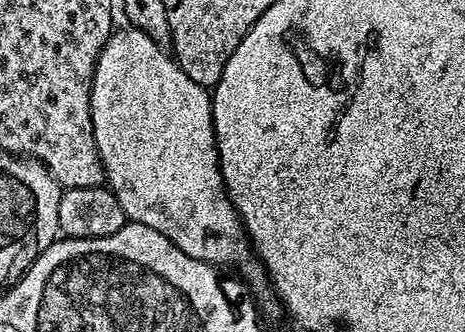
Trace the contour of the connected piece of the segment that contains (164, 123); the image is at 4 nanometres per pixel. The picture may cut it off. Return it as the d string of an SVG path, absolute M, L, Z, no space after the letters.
M128 26L126 30L116 30L107 38L97 57L91 82L93 137L103 162L106 186L110 187L117 201L121 201L121 209L125 209L130 222L157 229L157 233L169 237L169 241L173 241L181 253L189 253L189 257L212 265L228 263L231 267L240 267L252 293L256 295L254 298L261 304L262 314L275 315L278 311L280 314L281 304L278 298L273 297L267 270L258 258L253 257L247 230L243 228L223 184L213 129L211 91L197 85L197 81L193 81L193 77L189 77L176 60L174 63L167 56L168 52L153 41L153 37L136 27Z

